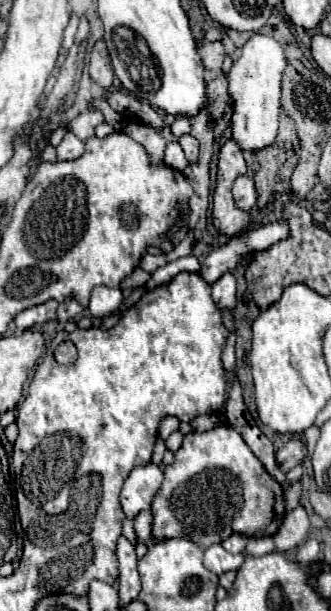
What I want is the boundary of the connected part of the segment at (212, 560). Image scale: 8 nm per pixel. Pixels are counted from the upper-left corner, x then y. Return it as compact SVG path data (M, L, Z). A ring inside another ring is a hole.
M212 544L206 552L204 552L204 566L214 572L214 574L224 574L224 572L230 572L230 570L238 570L244 562L244 552L242 554L230 554L226 552L220 544Z

